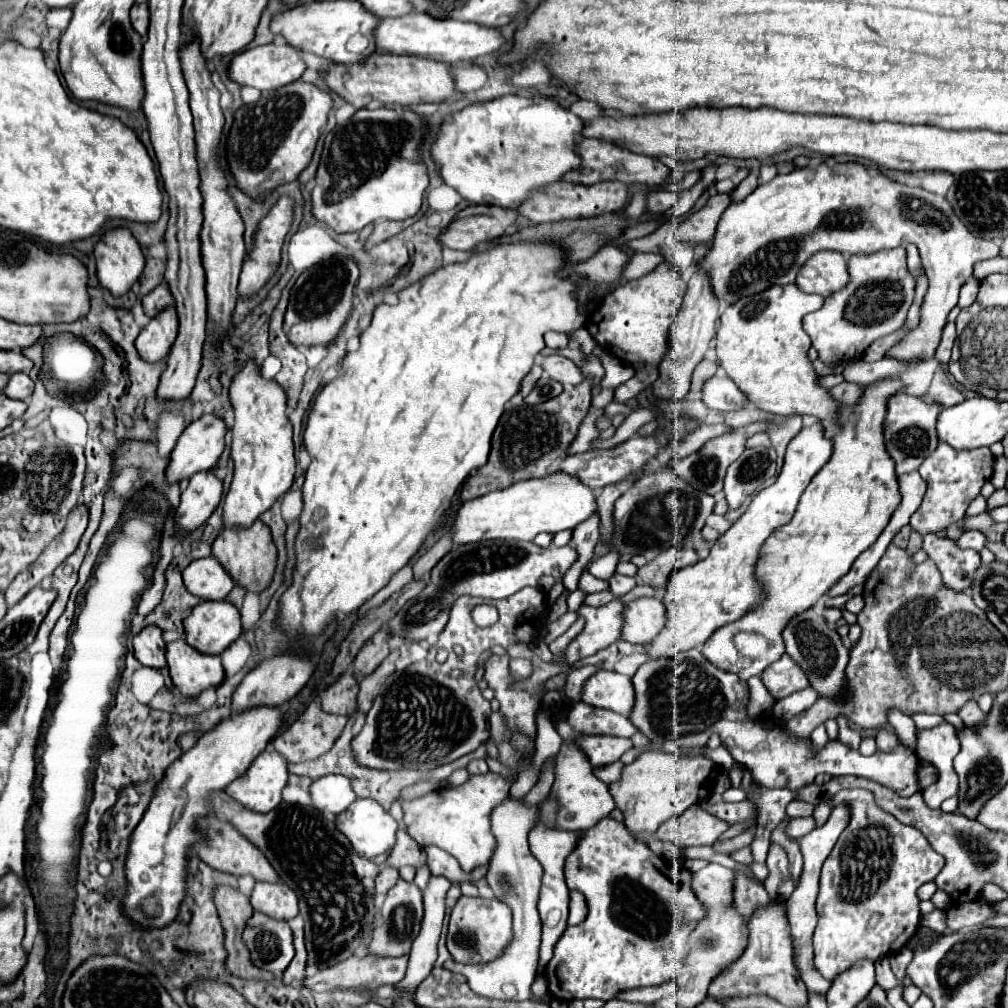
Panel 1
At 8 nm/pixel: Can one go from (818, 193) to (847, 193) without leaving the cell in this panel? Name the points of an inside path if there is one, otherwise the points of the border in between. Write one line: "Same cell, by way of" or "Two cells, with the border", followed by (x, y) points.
Same cell, by way of (815, 189)

